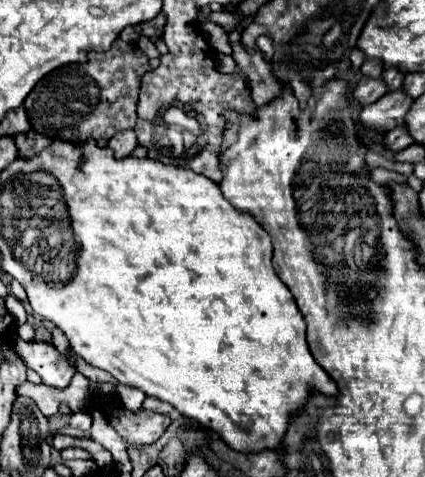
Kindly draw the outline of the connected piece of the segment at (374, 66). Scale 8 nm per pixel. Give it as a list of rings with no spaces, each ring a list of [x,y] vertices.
[[[365,60],[365,64],[361,66],[361,72],[365,76],[373,76],[373,78],[379,78],[383,74],[383,62],[381,60]]]

